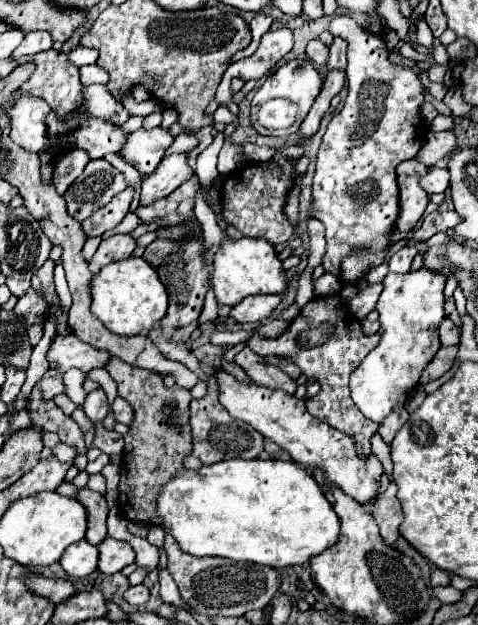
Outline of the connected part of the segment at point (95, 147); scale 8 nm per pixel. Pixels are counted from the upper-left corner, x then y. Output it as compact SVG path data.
M91 120L91 124L83 124L79 128L79 136L75 136L75 148L83 148L91 158L103 158L109 152L119 152L125 140L125 132L113 128L111 122Z

